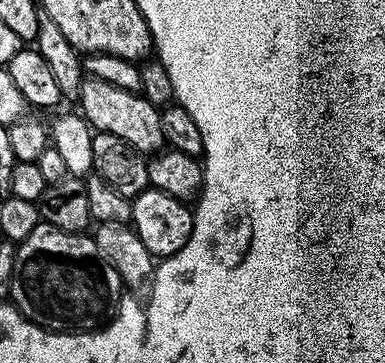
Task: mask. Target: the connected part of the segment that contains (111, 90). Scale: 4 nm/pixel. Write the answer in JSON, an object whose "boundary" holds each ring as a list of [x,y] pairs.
{"boundary":[[[85,78],[78,98],[79,112],[97,133],[118,135],[130,147],[145,155],[160,152],[166,142],[162,135],[160,109],[150,104],[139,92],[123,89],[100,78]]]}

